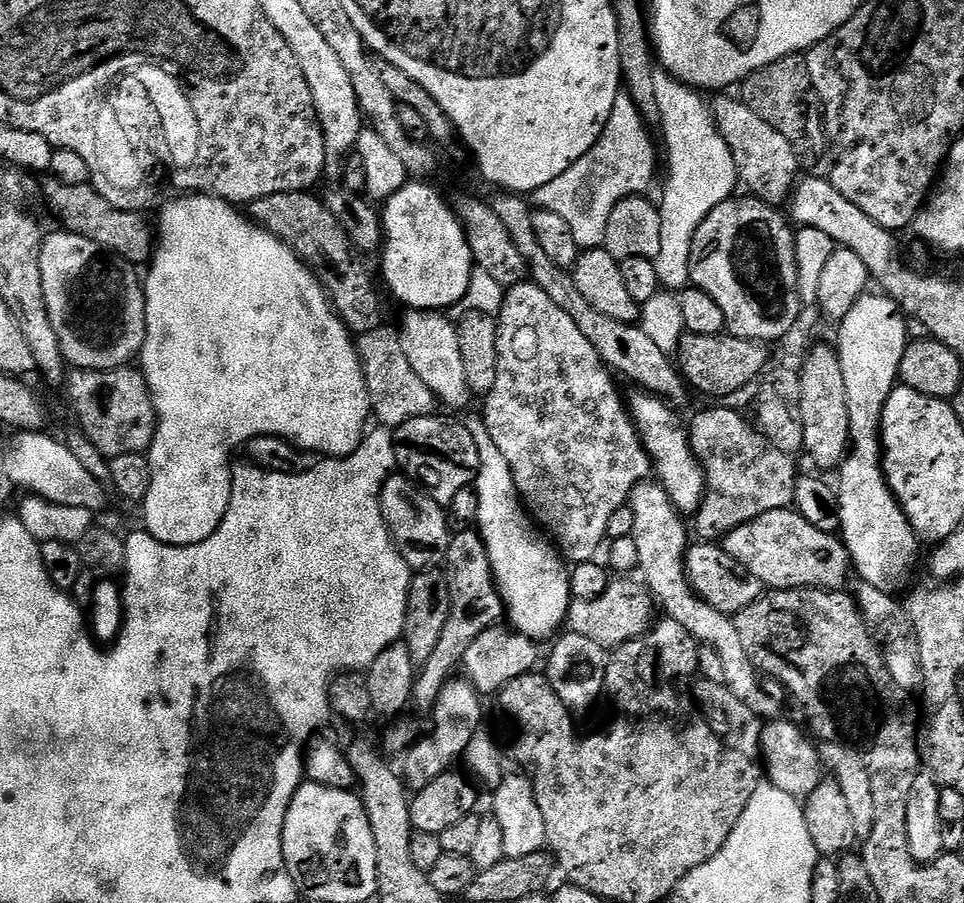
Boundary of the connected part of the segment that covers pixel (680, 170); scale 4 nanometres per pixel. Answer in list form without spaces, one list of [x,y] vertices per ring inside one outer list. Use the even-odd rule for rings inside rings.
[[[663,70],[654,74],[654,94],[658,98],[660,121],[664,128],[664,138],[668,146],[668,181],[664,184],[664,201],[659,201],[660,221],[662,222],[662,250],[658,250],[654,261],[658,270],[661,289],[679,294],[689,287],[690,250],[694,242],[694,234],[698,226],[723,200],[729,199],[738,188],[738,177],[732,163],[732,151],[724,135],[718,130],[716,120],[712,116],[709,101],[703,100],[697,89],[683,84],[681,80]]]

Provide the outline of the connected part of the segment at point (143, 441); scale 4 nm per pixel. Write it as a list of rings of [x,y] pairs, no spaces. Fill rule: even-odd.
[[[136,366],[111,368],[105,372],[99,370],[72,370],[66,376],[66,389],[68,388],[68,404],[76,415],[75,423],[80,431],[98,446],[101,457],[111,458],[118,454],[147,453],[153,438],[156,437],[156,407],[148,389],[148,383],[143,371]]]

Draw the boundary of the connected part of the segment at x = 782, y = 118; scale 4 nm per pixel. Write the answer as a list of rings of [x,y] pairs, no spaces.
[[[803,55],[783,56],[780,60],[766,65],[762,70],[750,74],[742,81],[742,99],[762,122],[770,122],[774,130],[785,136],[796,147],[796,155],[805,165],[816,164],[824,152],[826,121],[822,105],[812,85],[807,59]]]

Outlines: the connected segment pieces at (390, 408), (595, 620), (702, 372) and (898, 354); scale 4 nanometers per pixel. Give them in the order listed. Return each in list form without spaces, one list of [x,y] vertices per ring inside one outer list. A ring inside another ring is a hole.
[[[381,326],[378,330],[363,333],[358,340],[358,351],[375,419],[377,416],[383,427],[395,430],[410,422],[410,418],[433,415],[438,401],[430,386],[426,386],[426,382],[418,378],[414,366],[410,366],[410,358],[406,358],[406,350],[402,350],[399,331],[388,327]]]
[[[616,578],[609,583],[606,594],[602,598],[593,600],[573,599],[572,605],[568,607],[567,627],[578,634],[586,634],[598,642],[606,650],[620,648],[631,640],[636,640],[652,628],[652,604],[654,597],[644,582],[636,578]]]
[[[685,331],[679,348],[674,353],[674,360],[689,389],[697,388],[704,396],[732,398],[742,386],[755,381],[765,371],[764,363],[768,360],[768,352],[764,348],[767,347],[763,343],[743,340],[737,336],[707,336]]]
[[[865,294],[860,301],[846,314],[844,320],[839,321],[840,344],[838,351],[842,362],[842,378],[846,378],[847,409],[850,415],[850,449],[844,463],[838,470],[840,484],[837,483],[839,498],[840,534],[848,551],[858,578],[875,586],[878,590],[896,592],[906,580],[912,564],[916,560],[920,540],[912,528],[912,524],[901,510],[899,500],[893,495],[892,489],[884,476],[883,469],[883,441],[881,418],[884,408],[888,404],[889,396],[897,387],[900,378],[900,363],[906,346],[910,343],[906,317],[899,306],[883,294]]]

